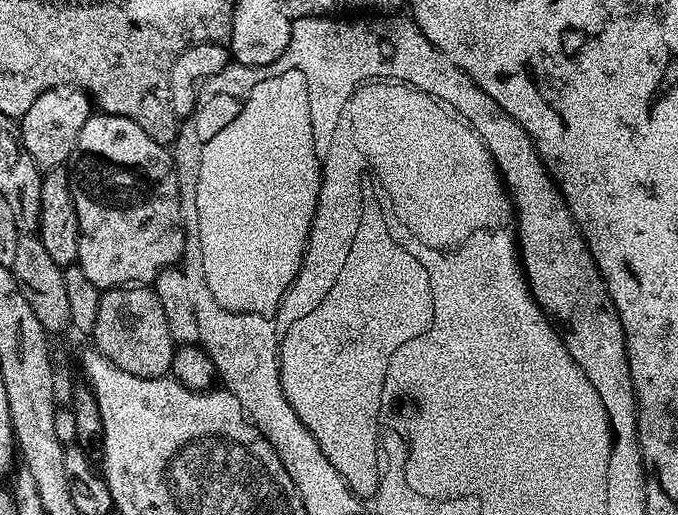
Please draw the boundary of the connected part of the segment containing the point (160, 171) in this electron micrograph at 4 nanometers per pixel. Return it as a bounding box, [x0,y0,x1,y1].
[70,114,184,290]

